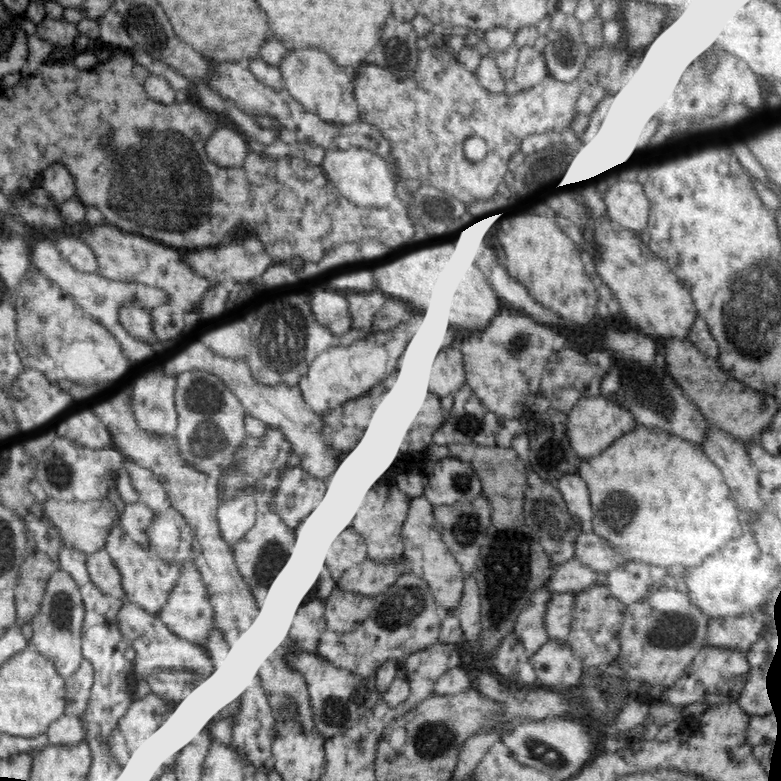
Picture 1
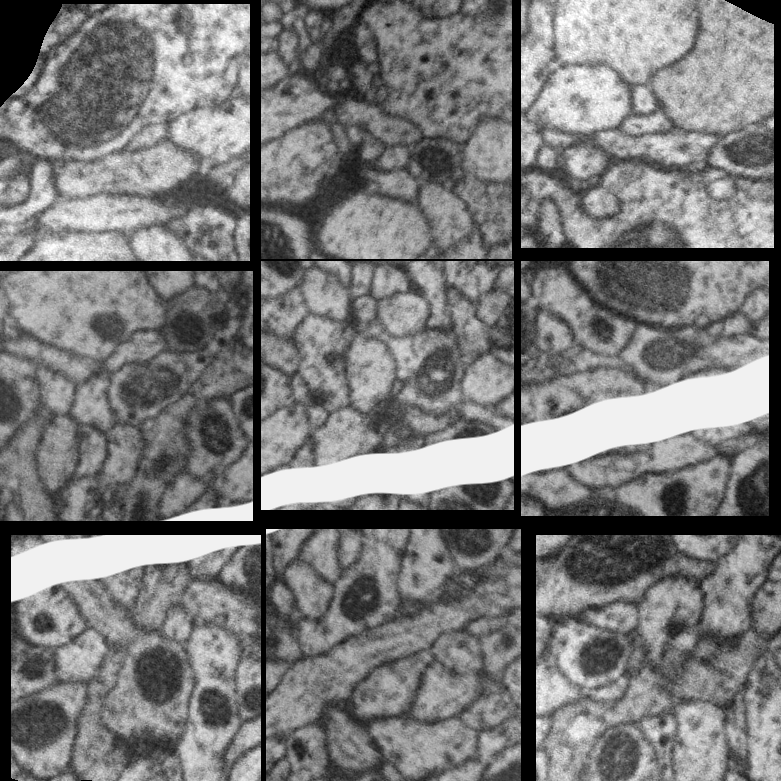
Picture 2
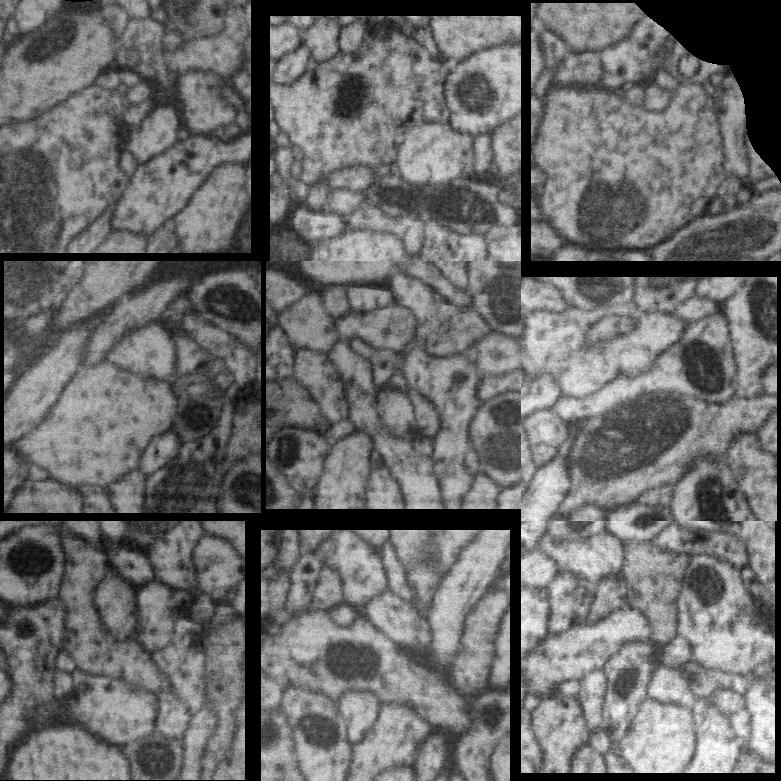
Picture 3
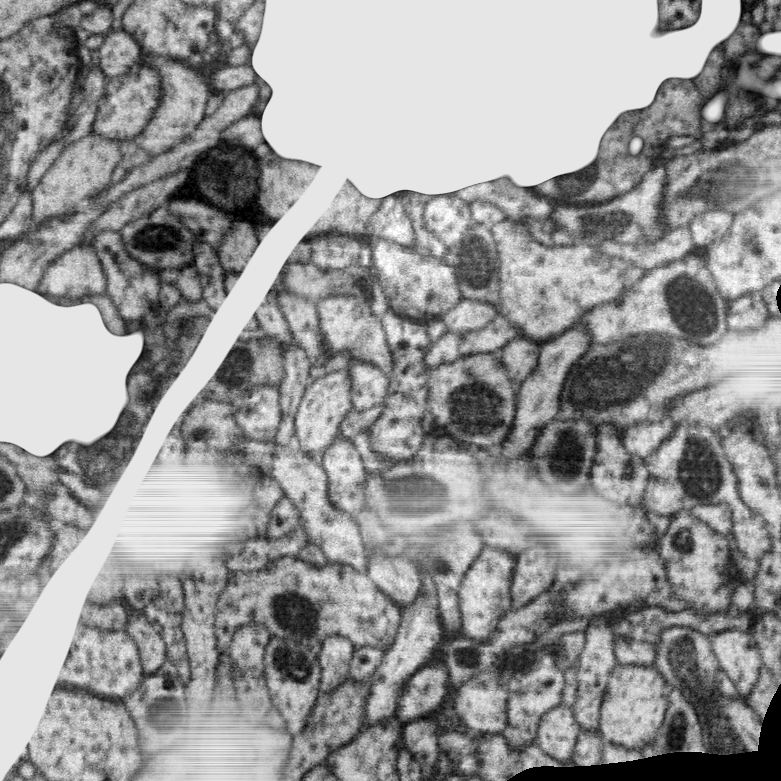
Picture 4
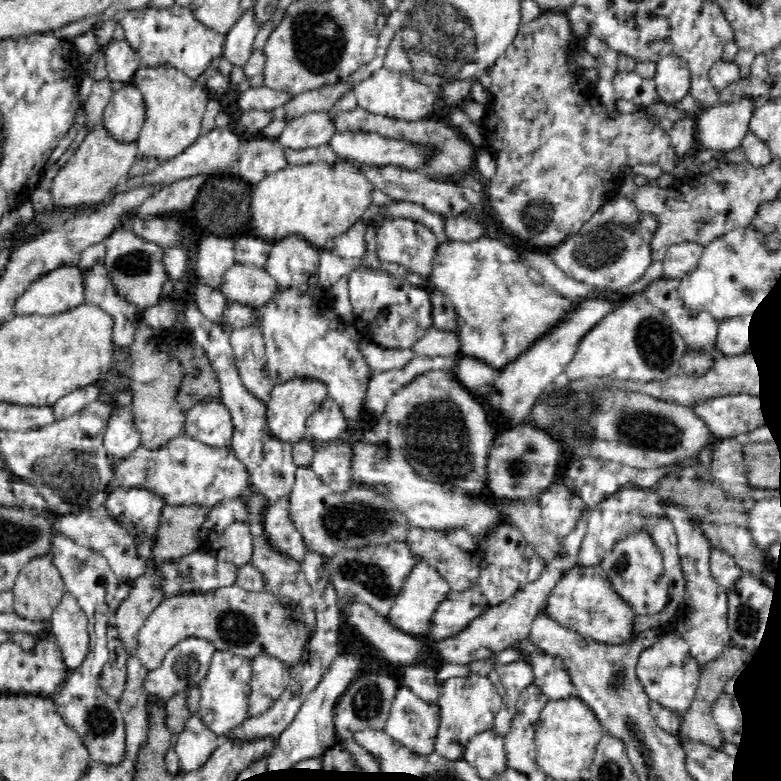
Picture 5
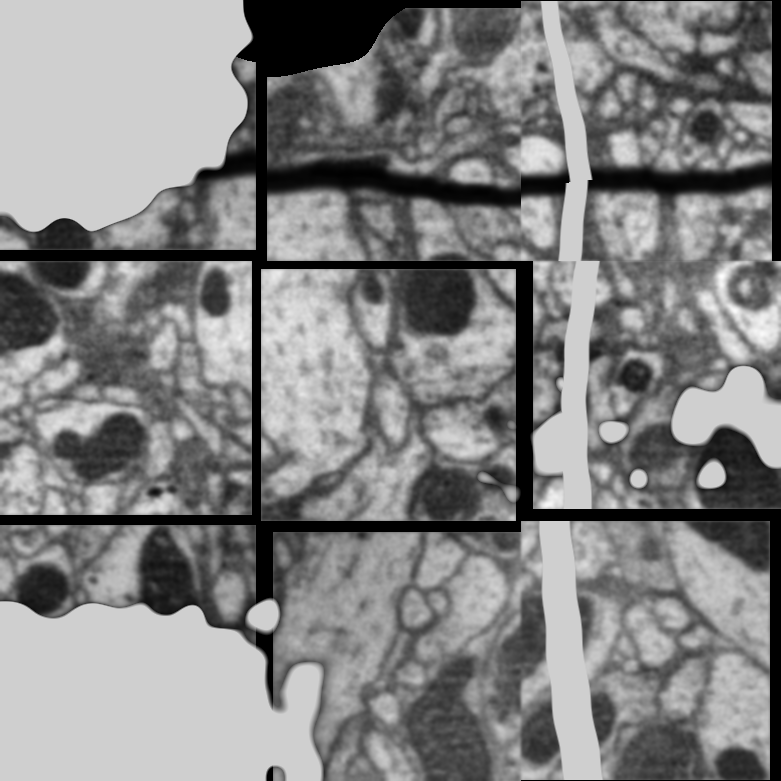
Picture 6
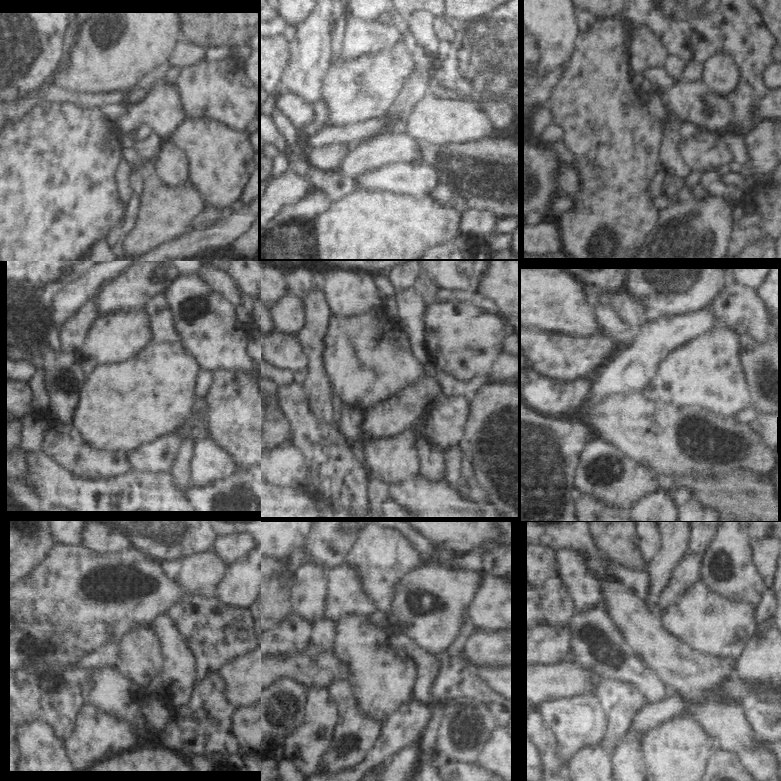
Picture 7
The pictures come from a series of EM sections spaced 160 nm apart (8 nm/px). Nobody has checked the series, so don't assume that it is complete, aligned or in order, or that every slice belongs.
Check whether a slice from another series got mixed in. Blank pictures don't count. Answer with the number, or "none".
6

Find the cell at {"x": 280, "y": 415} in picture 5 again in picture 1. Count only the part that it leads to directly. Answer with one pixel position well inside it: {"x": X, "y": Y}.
{"x": 421, "y": 546}

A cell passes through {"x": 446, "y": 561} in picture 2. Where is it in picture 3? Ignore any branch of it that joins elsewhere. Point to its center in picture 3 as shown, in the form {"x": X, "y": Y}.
{"x": 450, "y": 382}

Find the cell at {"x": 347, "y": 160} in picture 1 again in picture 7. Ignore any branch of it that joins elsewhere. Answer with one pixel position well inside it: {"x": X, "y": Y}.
{"x": 434, "y": 121}

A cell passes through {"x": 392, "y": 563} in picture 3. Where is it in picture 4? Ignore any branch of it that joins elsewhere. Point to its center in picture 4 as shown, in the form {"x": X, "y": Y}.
{"x": 376, "y": 537}

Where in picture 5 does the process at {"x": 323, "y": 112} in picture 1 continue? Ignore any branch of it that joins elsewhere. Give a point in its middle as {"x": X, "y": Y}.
{"x": 460, "y": 35}

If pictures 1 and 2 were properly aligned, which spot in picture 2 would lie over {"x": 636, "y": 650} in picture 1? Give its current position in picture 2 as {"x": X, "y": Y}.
{"x": 20, "y": 444}

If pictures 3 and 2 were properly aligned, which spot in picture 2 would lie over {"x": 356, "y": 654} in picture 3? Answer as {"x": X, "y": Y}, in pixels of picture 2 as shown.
{"x": 270, "y": 633}

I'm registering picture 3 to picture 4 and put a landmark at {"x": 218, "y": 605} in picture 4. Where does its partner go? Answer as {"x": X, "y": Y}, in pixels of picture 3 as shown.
{"x": 235, "y": 658}

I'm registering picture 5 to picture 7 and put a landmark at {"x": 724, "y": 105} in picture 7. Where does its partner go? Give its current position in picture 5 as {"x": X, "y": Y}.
{"x": 672, "y": 99}

